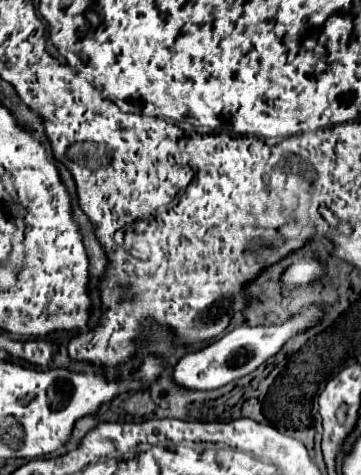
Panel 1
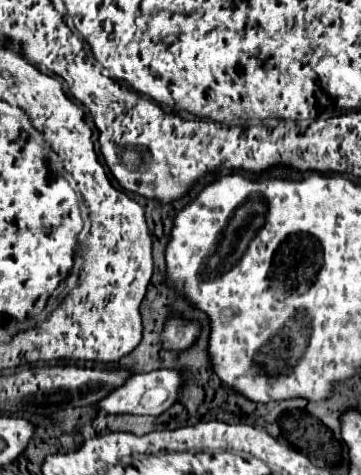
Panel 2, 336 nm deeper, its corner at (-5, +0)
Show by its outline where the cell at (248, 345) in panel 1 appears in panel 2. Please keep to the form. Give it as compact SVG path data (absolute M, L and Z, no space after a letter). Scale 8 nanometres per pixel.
M158 369L150 373L138 373L126 379L120 389L114 389L106 399L98 403L98 411L106 415L160 415L174 405L178 389L182 387L182 375L172 369Z

